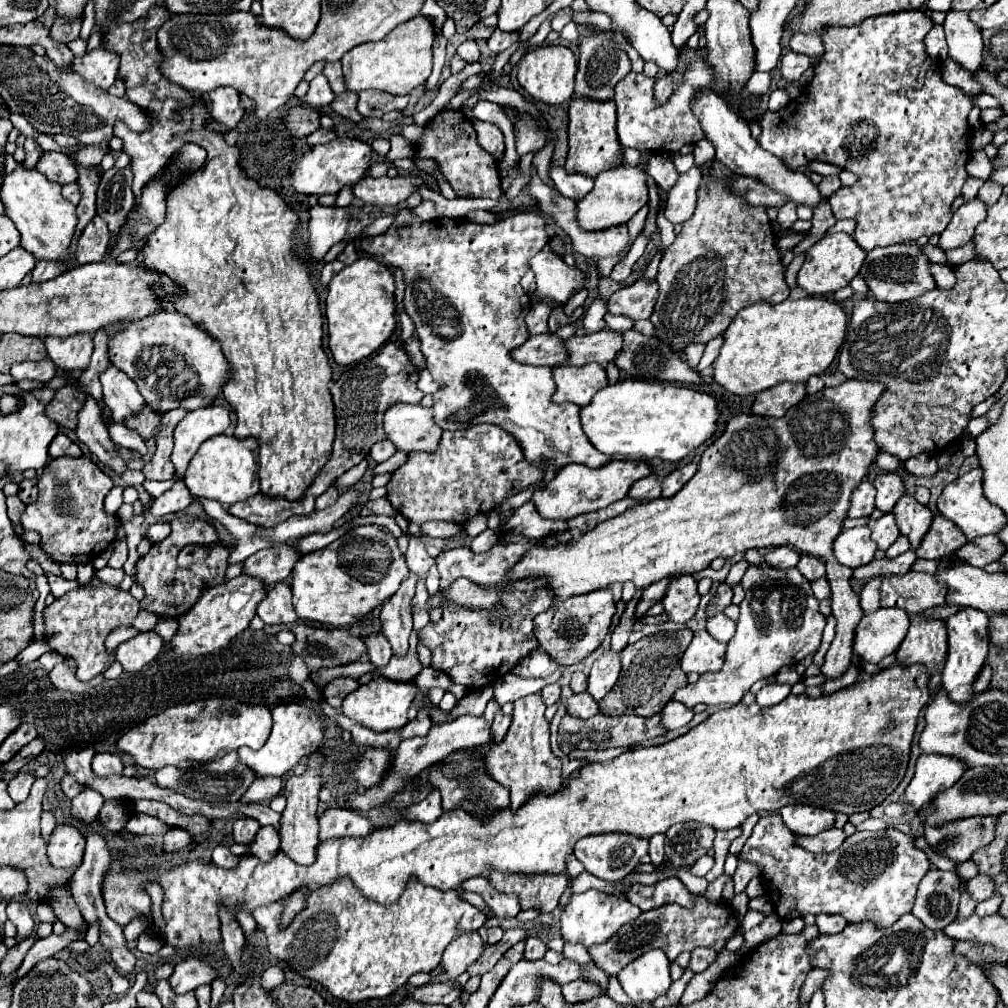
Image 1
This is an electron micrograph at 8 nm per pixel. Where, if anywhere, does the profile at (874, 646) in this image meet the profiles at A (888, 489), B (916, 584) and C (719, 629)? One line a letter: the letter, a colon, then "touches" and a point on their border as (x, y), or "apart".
A: apart
B: touches (897, 606)
C: apart

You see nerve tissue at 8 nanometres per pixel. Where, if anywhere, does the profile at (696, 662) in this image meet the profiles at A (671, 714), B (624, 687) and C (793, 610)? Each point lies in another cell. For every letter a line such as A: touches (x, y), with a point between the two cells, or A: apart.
A: apart
B: touches (682, 655)
C: touches (723, 664)

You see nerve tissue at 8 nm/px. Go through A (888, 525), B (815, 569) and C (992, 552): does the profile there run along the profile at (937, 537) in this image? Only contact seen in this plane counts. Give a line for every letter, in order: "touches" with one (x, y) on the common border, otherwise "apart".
A: apart
B: apart
C: touches (959, 548)

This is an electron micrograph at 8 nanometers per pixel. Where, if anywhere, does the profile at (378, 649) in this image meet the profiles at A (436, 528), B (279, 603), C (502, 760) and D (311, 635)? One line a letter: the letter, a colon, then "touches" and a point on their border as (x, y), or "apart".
A: apart
B: apart
C: apart
D: touches (365, 647)

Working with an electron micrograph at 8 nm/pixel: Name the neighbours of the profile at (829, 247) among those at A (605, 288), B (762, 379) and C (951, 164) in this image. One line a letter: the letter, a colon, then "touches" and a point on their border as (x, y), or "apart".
A: apart
B: touches (818, 295)
C: touches (859, 244)

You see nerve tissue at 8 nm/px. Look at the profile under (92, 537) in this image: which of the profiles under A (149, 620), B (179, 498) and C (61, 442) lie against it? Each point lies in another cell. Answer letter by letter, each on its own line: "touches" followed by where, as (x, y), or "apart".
A: apart
B: apart
C: touches (67, 455)

